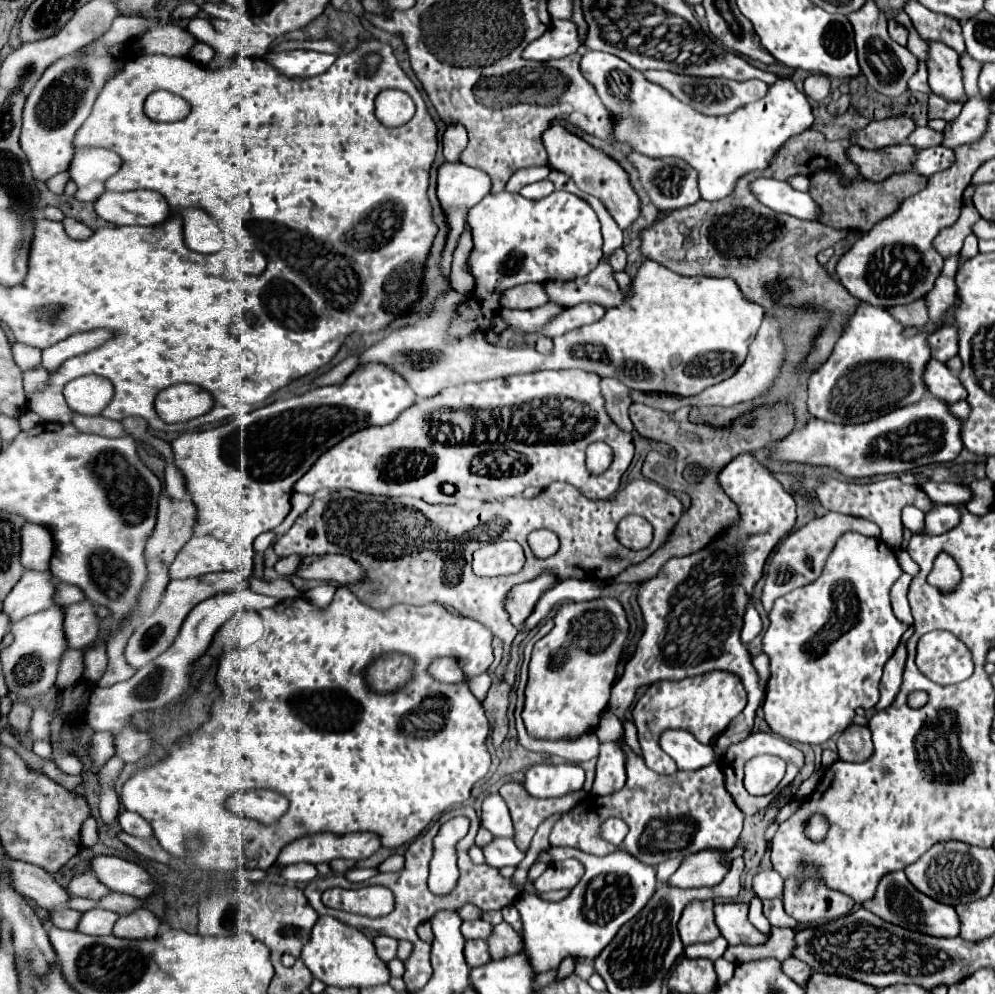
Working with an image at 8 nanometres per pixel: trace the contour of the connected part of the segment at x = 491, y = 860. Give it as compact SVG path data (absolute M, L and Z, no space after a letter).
M495 839L491 845L483 849L483 853L485 853L487 863L497 869L505 865L517 867L525 859L525 853L519 851L519 847L511 839Z

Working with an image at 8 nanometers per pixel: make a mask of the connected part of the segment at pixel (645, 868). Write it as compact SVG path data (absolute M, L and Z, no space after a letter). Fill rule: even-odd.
M551 847L549 851L553 859L579 859L585 867L585 875L571 889L569 897L559 903L543 901L527 891L523 891L515 901L523 921L525 951L535 967L535 973L557 969L565 957L575 957L577 961L595 959L603 947L611 943L617 931L647 905L657 883L655 869L625 851L617 851L607 857L587 855L569 847Z

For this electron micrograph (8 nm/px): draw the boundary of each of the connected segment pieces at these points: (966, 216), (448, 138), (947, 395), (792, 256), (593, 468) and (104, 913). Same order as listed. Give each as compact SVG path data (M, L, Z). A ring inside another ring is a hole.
M965 203L961 217L957 219L957 223L953 223L951 227L943 229L937 237L935 237L935 249L945 257L945 255L957 255L957 251L961 251L963 241L967 235L971 235L975 221L979 221L979 215L975 211L973 203Z
M461 123L447 125L443 133L443 155L447 161L459 161L463 147L467 145L467 131Z
M931 359L931 361L927 363L927 369L925 369L923 379L925 379L927 389L929 389L935 397L939 397L939 399L943 399L943 401L947 401L947 403L955 403L955 401L967 397L967 391L965 391L965 387L959 383L959 377L955 377L955 375L949 371L949 367L947 367L945 363L937 361L937 359Z
M755 173L739 179L735 193L727 199L715 203L699 201L695 205L671 211L667 219L655 221L643 231L641 249L649 259L655 259L681 275L733 277L745 297L759 303L767 311L777 303L815 305L829 309L833 319L817 337L807 359L807 369L813 373L831 353L847 315L851 315L861 303L829 275L813 275L813 261L819 251L845 239L851 229L835 229L823 223L801 221L791 215L771 211L751 193L751 183L755 179ZM707 233L715 233L715 249L707 249Z
M591 443L587 447L587 467L591 473L603 473L611 465L613 451L607 443Z
M95 907L95 909L87 911L87 913L83 913L77 929L81 933L87 933L87 935L111 935L113 925L115 925L117 919L119 919L117 913Z

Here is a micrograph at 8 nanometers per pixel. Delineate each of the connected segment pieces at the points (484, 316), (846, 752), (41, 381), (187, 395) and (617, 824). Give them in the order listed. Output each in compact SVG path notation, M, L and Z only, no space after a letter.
M501 191L487 195L467 217L473 233L473 251L467 265L475 279L473 295L459 305L449 325L449 337L461 339L475 331L489 331L491 319L501 307L501 295L529 281L571 281L589 275L601 259L601 227L595 211L577 195L553 191L551 195L531 201L519 193Z
M849 725L847 731L837 741L837 753L843 761L861 763L873 755L871 733L863 725Z
M37 367L33 371L27 371L23 373L23 387L25 387L25 393L27 393L27 401L31 399L31 395L39 389L43 389L49 381L49 373L43 369L43 367Z
M179 383L163 389L155 399L155 411L165 423L183 423L205 415L213 407L213 397L199 385Z
M611 817L611 819L607 819L607 823L603 823L601 833L609 833L609 837L613 837L613 843L619 845L627 835L627 825L621 819Z

